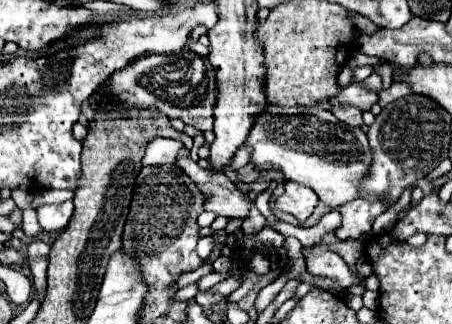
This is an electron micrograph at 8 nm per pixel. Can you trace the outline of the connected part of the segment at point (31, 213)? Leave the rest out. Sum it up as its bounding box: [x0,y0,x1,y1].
[22,208,44,238]

